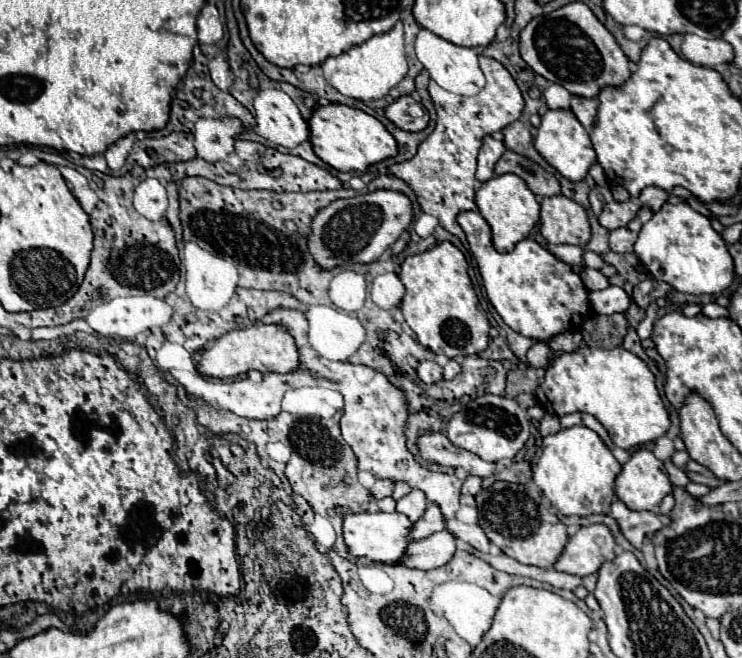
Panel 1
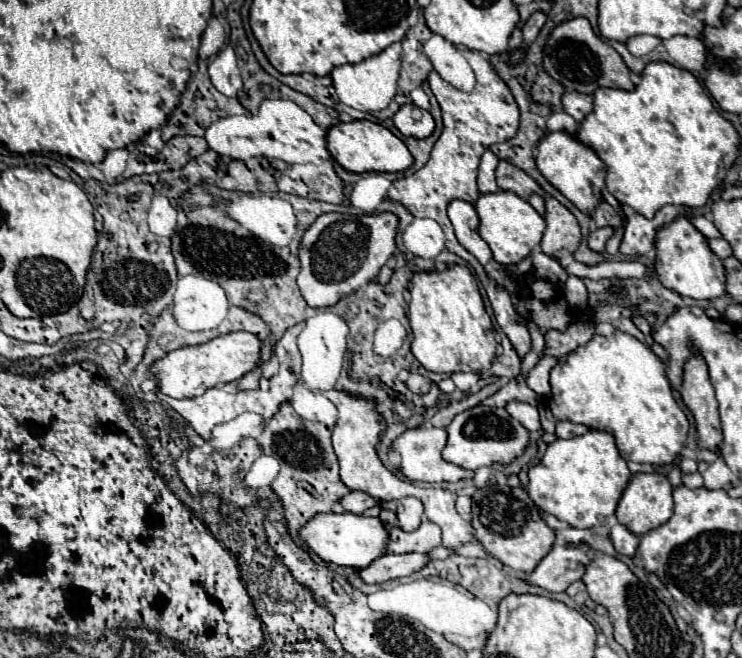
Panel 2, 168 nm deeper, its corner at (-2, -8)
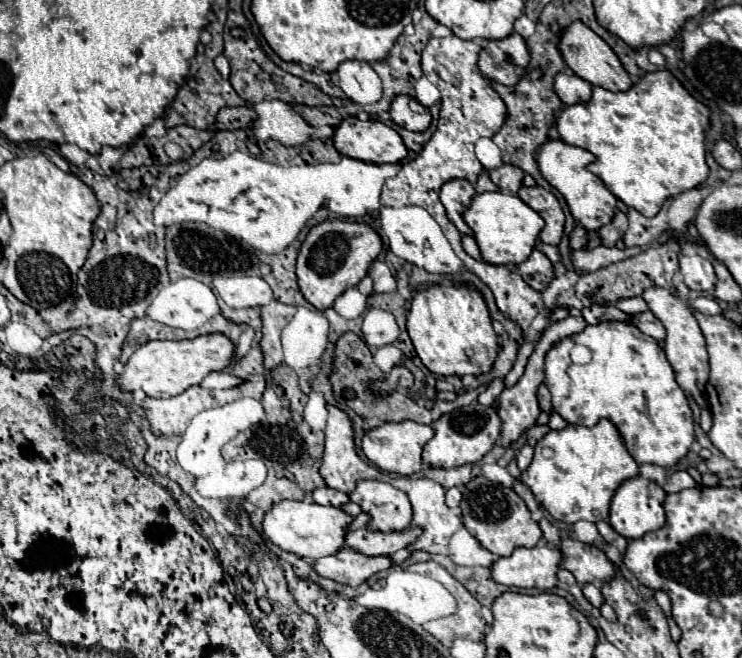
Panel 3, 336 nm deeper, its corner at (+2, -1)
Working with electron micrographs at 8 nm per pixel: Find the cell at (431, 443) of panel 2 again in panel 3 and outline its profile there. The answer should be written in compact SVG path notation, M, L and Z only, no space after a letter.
M401 421L401 423L383 423L375 429L371 429L363 437L363 453L369 461L373 461L379 469L397 473L397 475L413 475L423 469L423 447L425 443L435 435L435 429L431 425L415 423L415 421Z

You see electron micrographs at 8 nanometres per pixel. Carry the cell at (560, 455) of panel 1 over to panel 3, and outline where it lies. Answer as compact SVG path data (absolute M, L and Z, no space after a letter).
M601 419L593 427L569 425L563 431L549 431L535 445L533 461L521 473L521 481L553 519L571 525L577 521L607 521L613 493L625 479L637 475L637 463L625 449L617 427L609 419Z

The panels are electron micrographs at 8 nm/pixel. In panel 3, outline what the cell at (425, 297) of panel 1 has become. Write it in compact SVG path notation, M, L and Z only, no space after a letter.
M459 283L459 285L431 285L423 291L419 291L413 301L407 315L407 331L415 345L415 351L423 365L437 375L481 375L487 373L493 367L493 361L497 359L497 335L491 327L491 317L485 305L483 295L471 285L471 283Z

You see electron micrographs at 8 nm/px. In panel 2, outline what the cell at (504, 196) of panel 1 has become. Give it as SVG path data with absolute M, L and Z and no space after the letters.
M499 190L495 194L481 194L475 202L475 208L479 212L479 236L489 244L495 262L507 266L507 264L519 264L529 256L529 252L539 244L543 232L545 232L545 220L535 212L535 208L519 198L513 192Z

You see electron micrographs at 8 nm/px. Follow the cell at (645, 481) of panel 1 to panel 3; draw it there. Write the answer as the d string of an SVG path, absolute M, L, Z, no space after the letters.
M641 475L623 481L611 501L611 517L609 517L611 527L617 533L621 533L625 539L639 539L641 535L663 527L663 523L665 523L665 509L663 509L665 497L667 497L667 493L663 491L663 487L659 483L649 481Z

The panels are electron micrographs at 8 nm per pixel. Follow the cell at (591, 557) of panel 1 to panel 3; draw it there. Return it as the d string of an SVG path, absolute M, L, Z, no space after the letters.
M519 547L511 557L499 557L497 563L491 565L491 577L501 585L511 587L551 589L557 585L561 561L563 553L557 547Z

